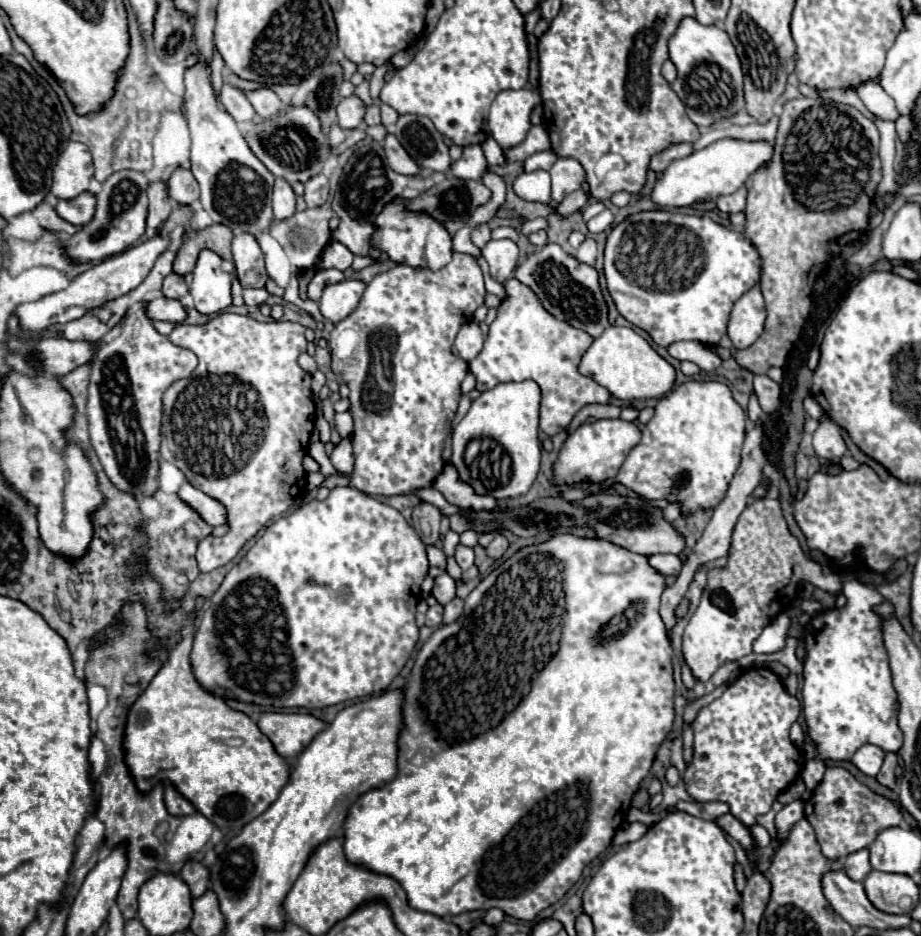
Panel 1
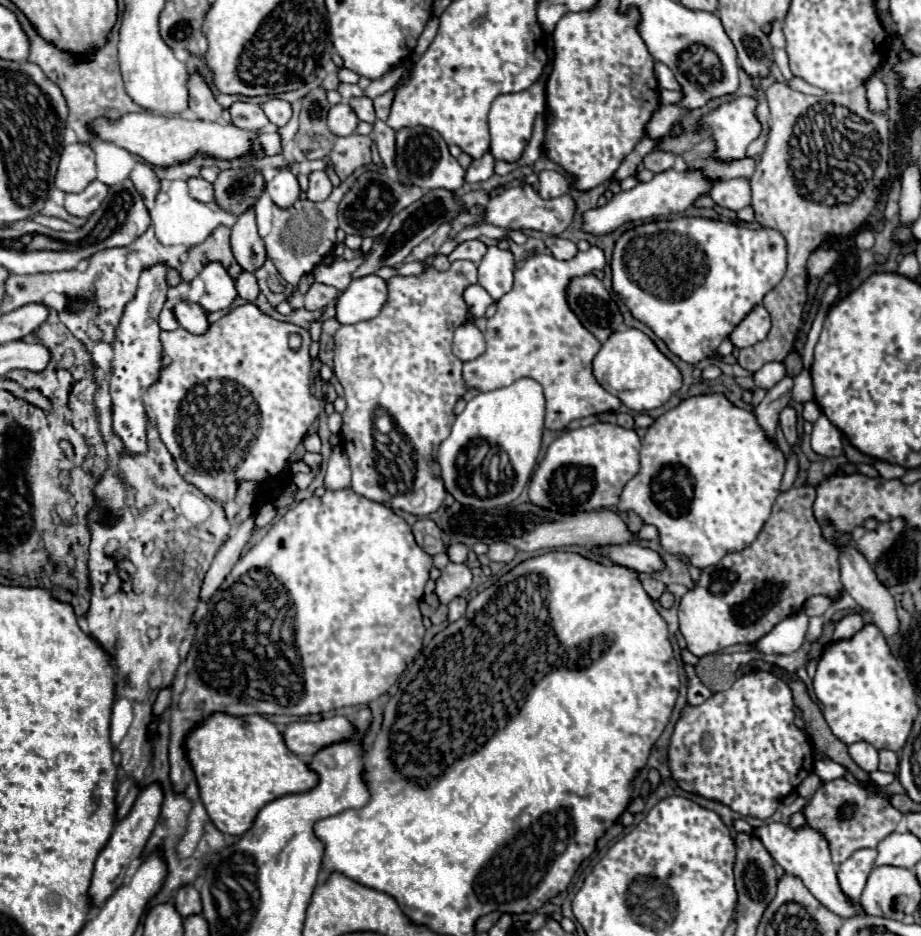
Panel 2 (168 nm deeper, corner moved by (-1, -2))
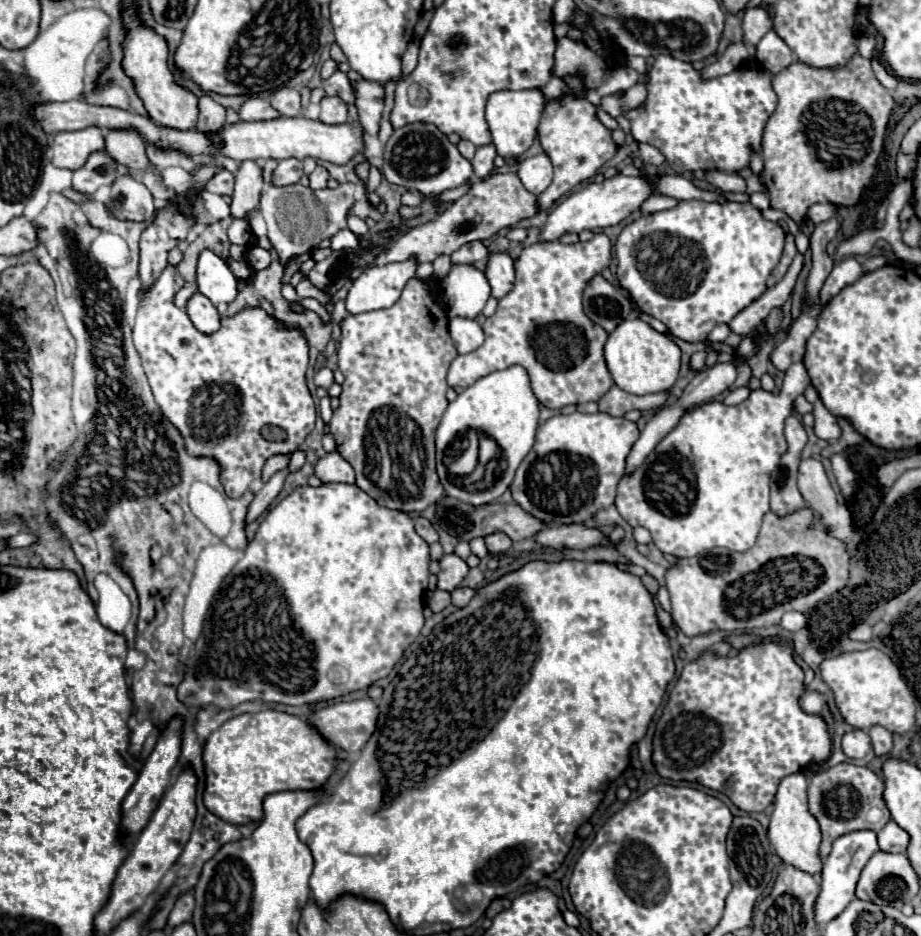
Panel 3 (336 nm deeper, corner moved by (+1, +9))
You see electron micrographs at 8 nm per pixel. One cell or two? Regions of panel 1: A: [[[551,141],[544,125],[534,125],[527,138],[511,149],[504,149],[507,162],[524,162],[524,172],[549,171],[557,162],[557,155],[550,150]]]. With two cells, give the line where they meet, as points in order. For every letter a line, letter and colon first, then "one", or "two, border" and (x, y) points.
A: two, border (549, 150), (538, 150), (531, 154), (524, 162)

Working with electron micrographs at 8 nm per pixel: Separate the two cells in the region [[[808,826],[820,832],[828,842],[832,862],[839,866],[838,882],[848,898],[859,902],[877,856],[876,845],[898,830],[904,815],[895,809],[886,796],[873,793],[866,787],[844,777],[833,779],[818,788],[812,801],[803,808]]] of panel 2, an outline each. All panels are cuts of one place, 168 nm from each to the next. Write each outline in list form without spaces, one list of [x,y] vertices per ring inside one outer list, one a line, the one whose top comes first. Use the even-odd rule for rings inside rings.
[[[844,777],[822,784],[803,810],[808,826],[820,832],[828,842],[832,862],[838,866],[854,851],[876,848],[879,841],[899,829],[896,826],[898,821],[904,821],[904,815],[890,804],[886,796],[873,793]]]
[[[875,848],[859,849],[839,866],[838,882],[841,891],[855,902],[860,900],[866,880],[875,866],[876,856]]]

